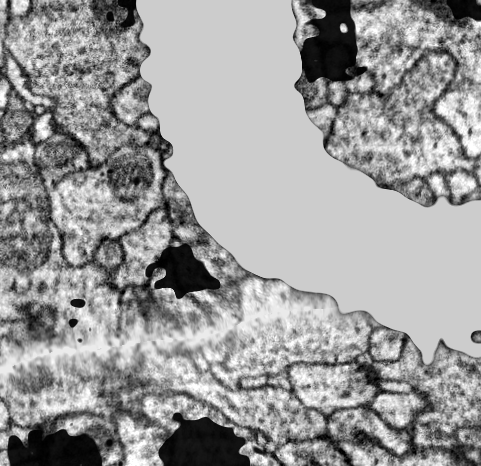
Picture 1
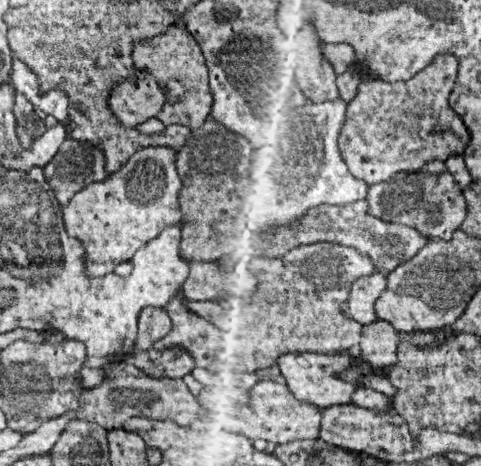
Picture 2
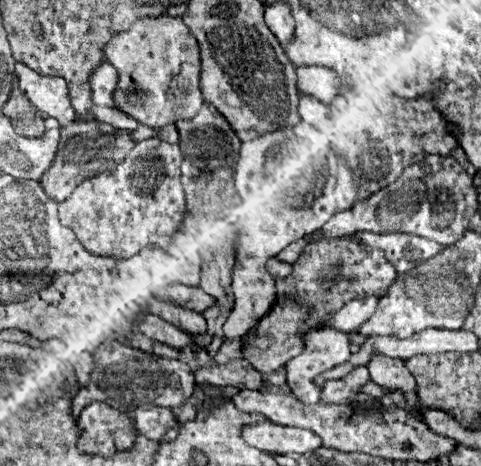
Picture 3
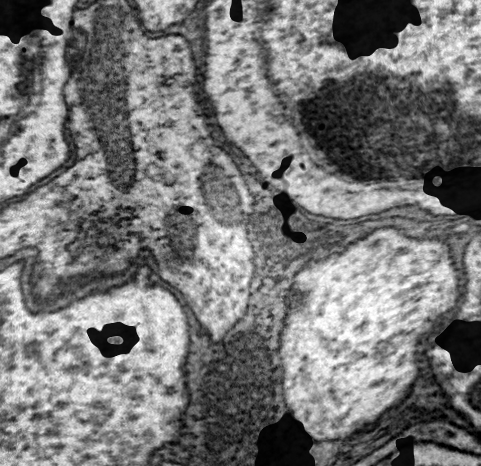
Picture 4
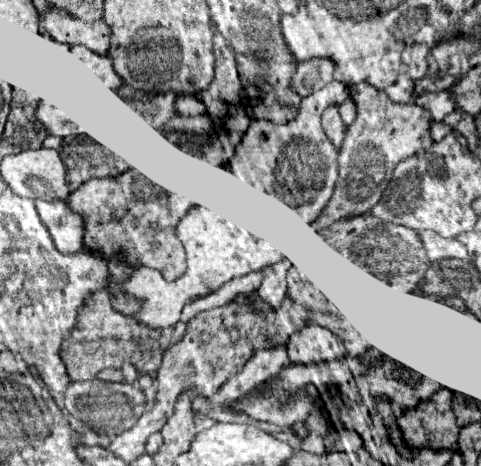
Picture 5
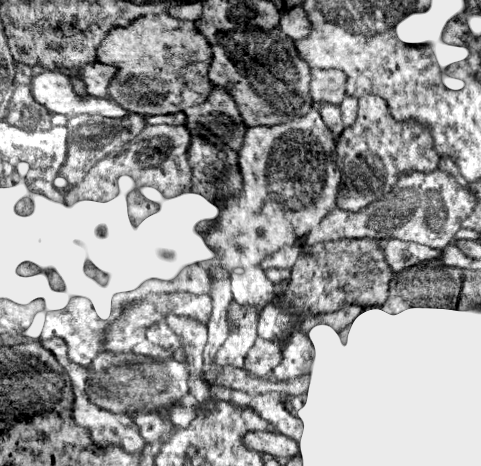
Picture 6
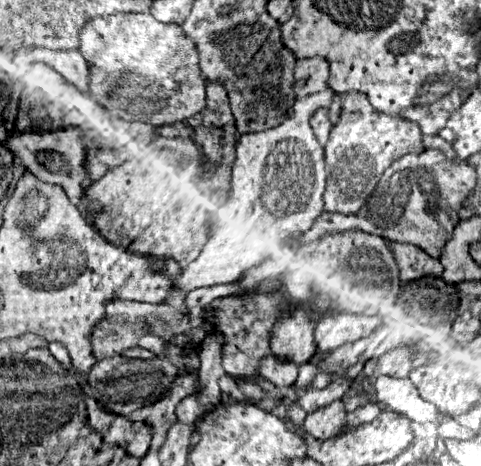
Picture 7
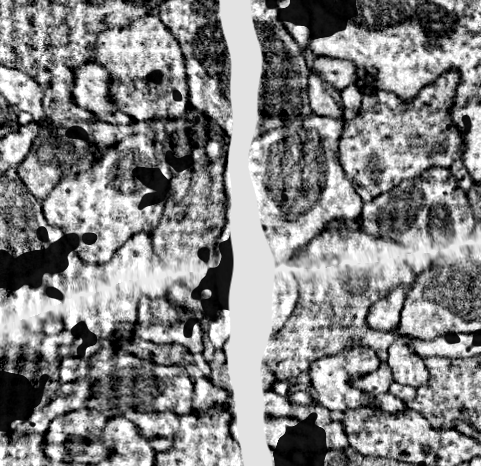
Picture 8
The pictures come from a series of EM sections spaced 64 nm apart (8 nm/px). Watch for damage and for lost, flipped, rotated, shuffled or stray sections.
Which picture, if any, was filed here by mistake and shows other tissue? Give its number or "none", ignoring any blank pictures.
4

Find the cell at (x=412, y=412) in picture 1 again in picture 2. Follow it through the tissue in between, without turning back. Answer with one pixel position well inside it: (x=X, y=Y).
(x=366, y=399)

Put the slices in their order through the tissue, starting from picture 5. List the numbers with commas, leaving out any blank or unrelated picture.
5, 7, 6, 3, 8, 2, 1

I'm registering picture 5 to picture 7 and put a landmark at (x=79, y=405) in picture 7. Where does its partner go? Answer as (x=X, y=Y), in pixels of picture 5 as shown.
(x=55, y=424)

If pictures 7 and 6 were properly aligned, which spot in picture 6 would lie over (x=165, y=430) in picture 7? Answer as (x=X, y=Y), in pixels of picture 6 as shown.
(x=162, y=434)

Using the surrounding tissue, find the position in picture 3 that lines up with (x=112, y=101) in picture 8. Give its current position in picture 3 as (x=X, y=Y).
(x=131, y=105)

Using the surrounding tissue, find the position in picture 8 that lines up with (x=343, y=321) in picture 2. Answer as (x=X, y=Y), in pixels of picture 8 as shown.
(x=374, y=327)

